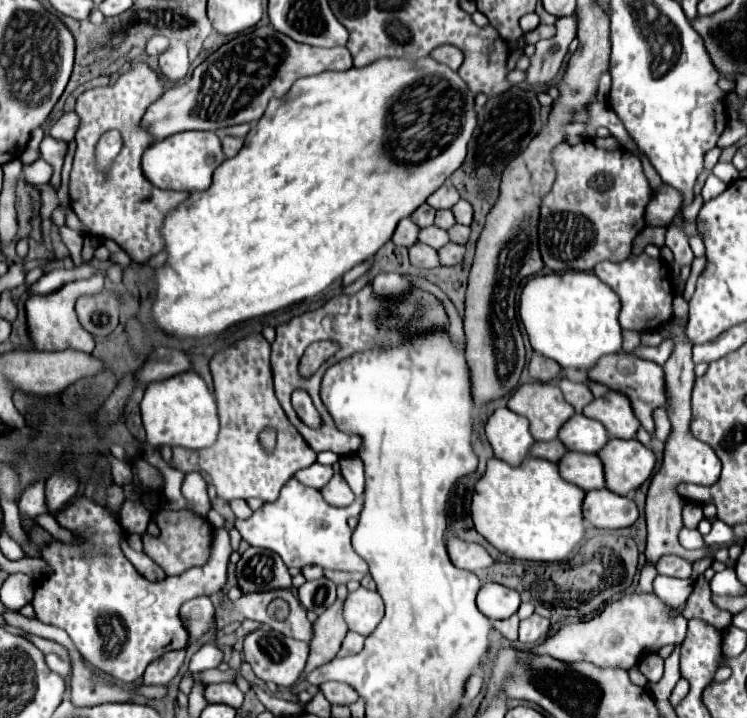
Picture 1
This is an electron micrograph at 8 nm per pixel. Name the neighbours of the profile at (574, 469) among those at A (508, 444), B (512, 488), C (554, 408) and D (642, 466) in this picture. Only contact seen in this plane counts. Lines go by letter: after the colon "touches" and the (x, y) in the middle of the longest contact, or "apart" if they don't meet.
A: apart
B: touches (567, 480)
C: apart
D: touches (602, 468)

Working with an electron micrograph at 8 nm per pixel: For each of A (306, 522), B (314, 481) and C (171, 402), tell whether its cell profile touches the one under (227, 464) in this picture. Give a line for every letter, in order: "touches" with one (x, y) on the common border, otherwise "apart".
A: touches (280, 491)
B: touches (304, 467)
C: touches (217, 432)

